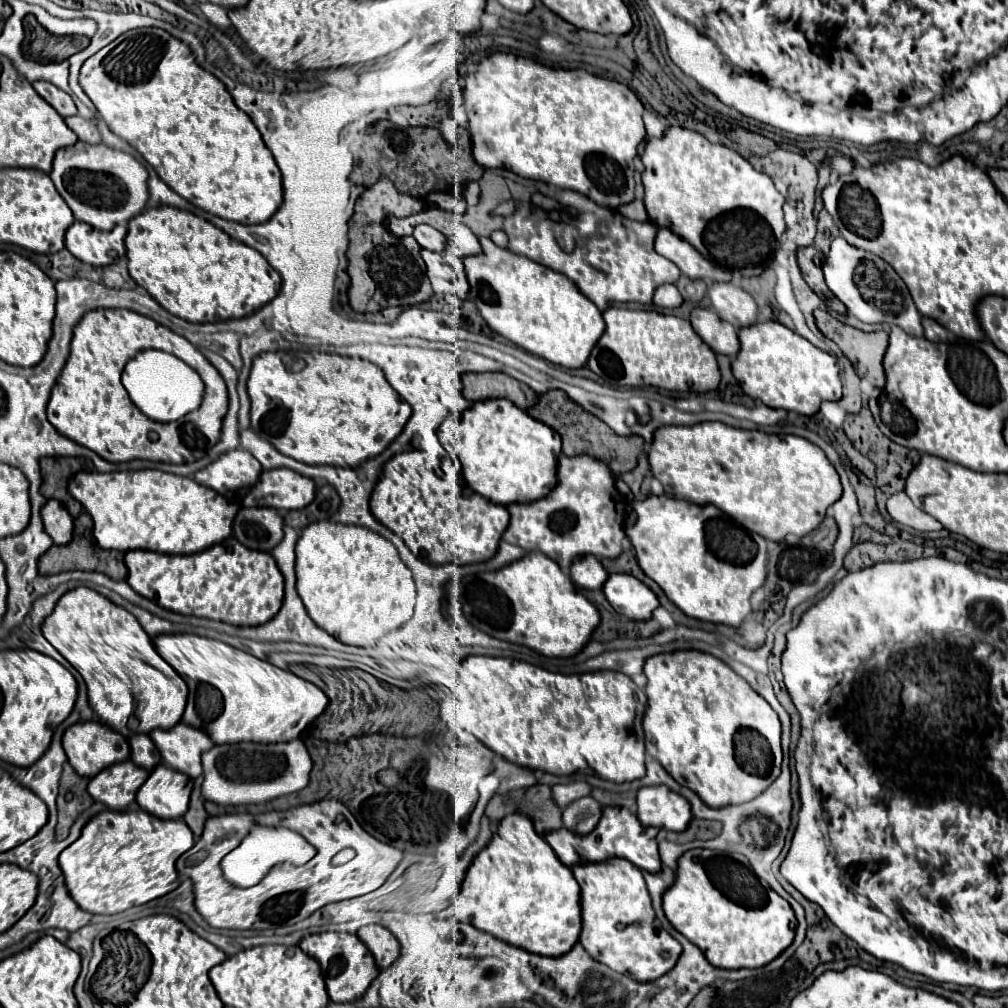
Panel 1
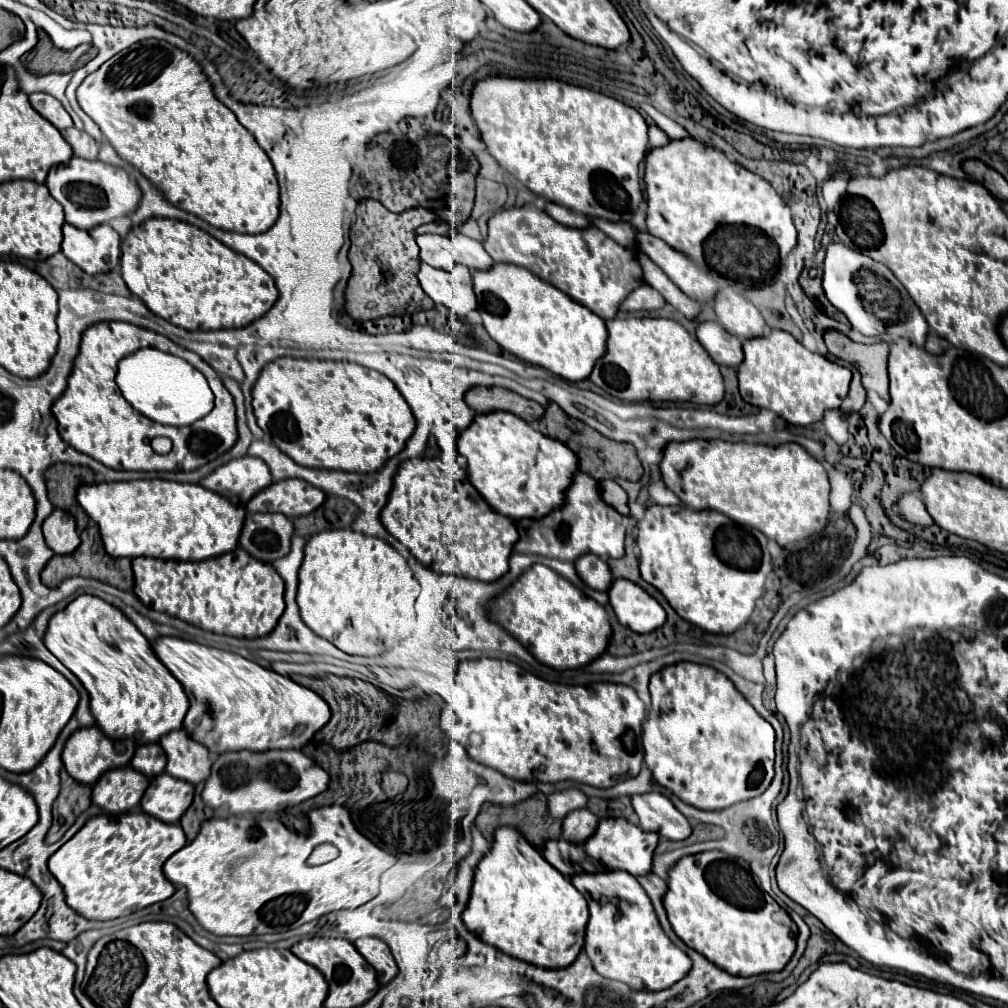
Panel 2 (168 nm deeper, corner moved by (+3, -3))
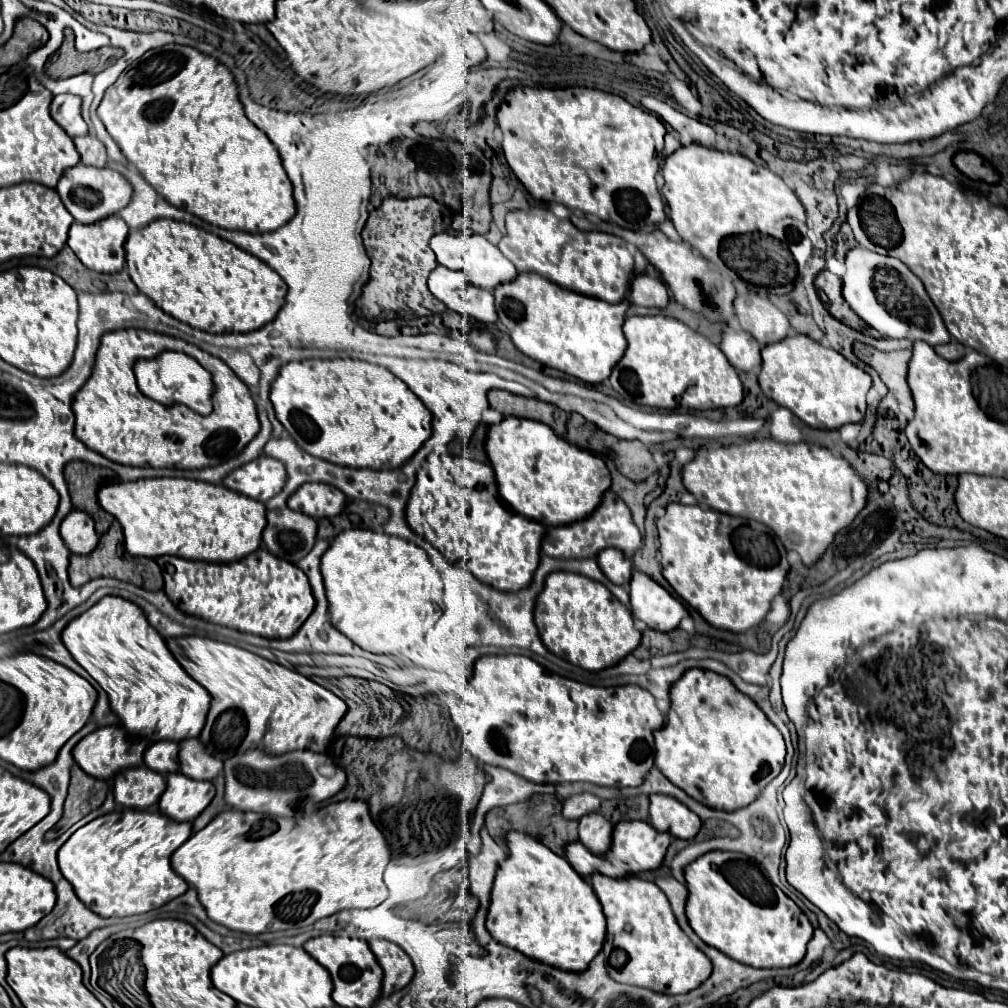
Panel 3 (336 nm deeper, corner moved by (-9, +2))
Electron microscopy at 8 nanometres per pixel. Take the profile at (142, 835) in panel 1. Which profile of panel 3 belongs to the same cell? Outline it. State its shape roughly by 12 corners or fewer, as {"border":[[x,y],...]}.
{"border":[[119,808],[81,826],[59,868],[99,916],[187,892],[171,854],[193,826]]}

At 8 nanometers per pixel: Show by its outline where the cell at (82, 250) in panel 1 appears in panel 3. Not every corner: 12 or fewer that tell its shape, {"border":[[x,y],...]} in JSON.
{"border":[[119,216],[73,222],[67,246],[95,272],[125,266]]}

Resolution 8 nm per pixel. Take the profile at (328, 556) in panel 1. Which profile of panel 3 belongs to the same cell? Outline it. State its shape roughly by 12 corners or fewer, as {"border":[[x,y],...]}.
{"border":[[345,530],[321,558],[333,626],[399,654],[443,614],[403,538]]}

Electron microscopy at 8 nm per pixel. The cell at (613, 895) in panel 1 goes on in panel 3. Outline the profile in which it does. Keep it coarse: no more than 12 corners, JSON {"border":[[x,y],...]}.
{"border":[[591,876],[615,982],[687,994],[711,960],[647,880]]}

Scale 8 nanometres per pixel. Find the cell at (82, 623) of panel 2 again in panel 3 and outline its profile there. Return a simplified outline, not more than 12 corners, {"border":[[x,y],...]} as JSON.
{"border":[[105,596],[63,644],[127,732],[181,742],[211,696],[137,604]]}

